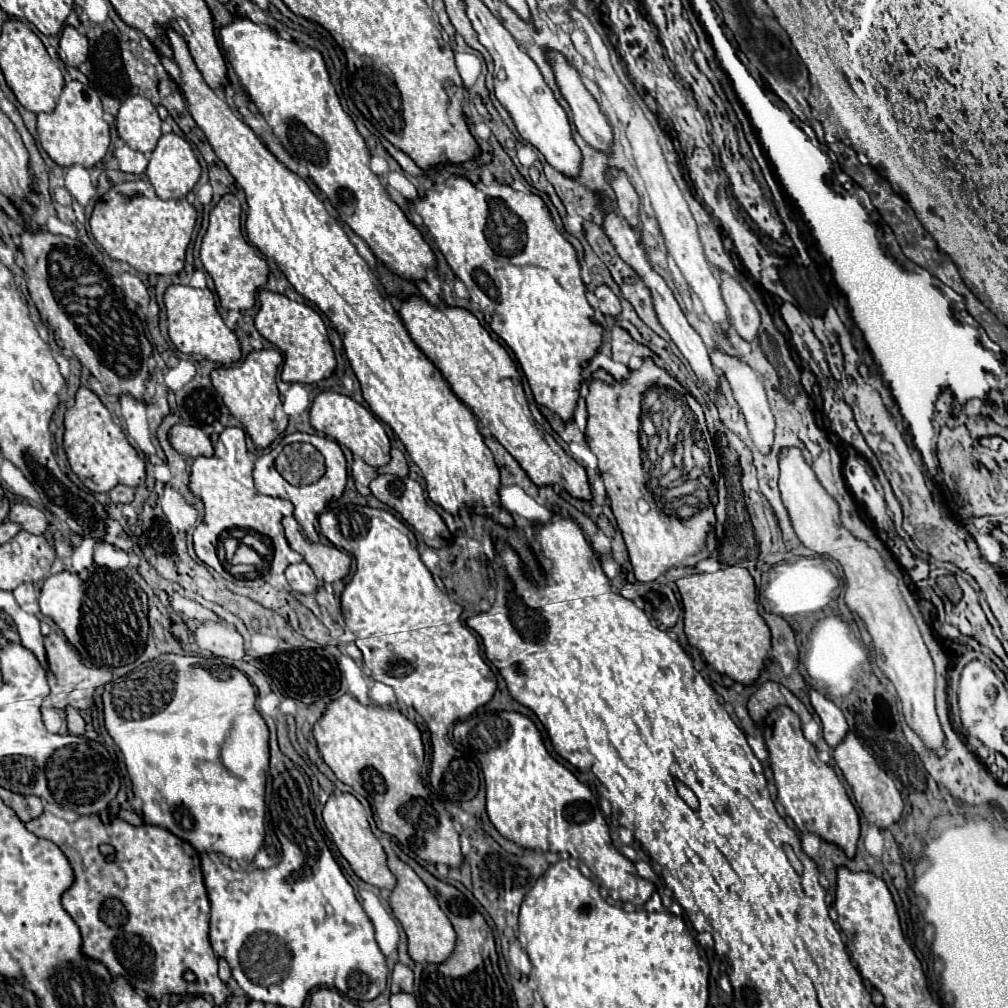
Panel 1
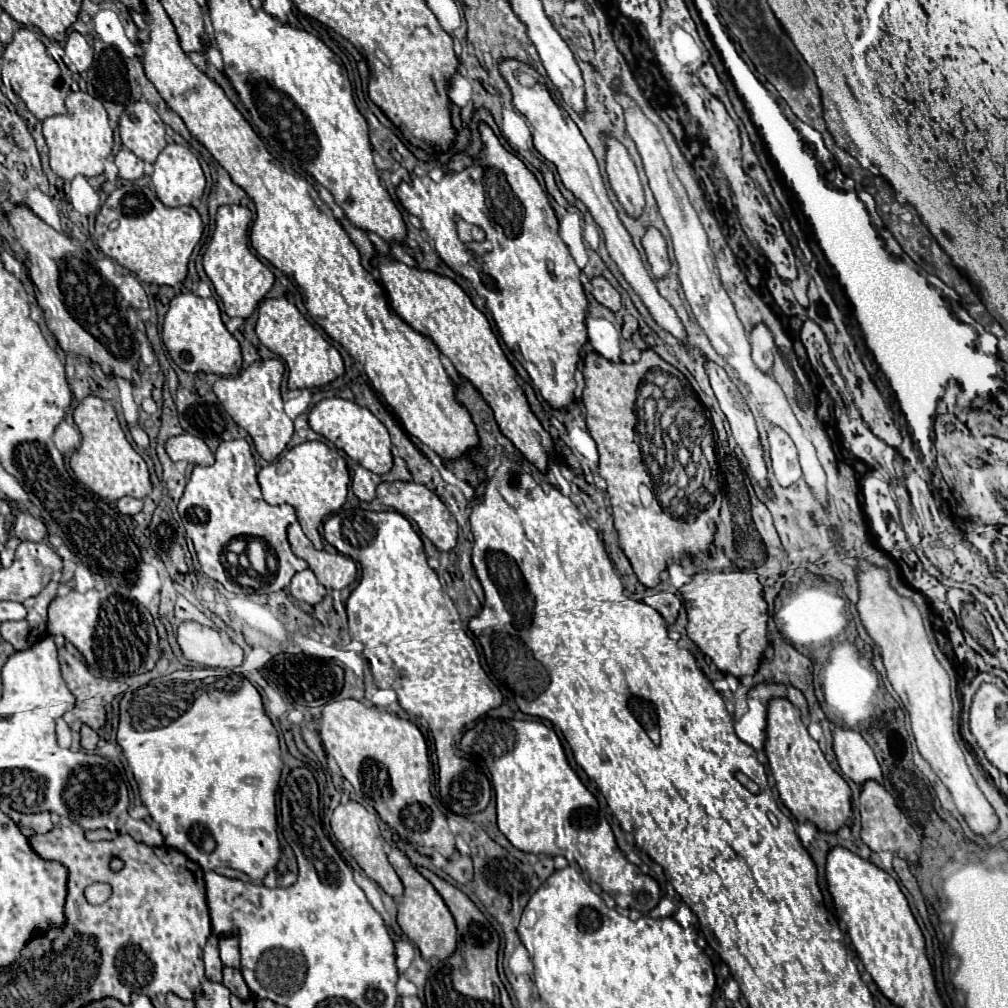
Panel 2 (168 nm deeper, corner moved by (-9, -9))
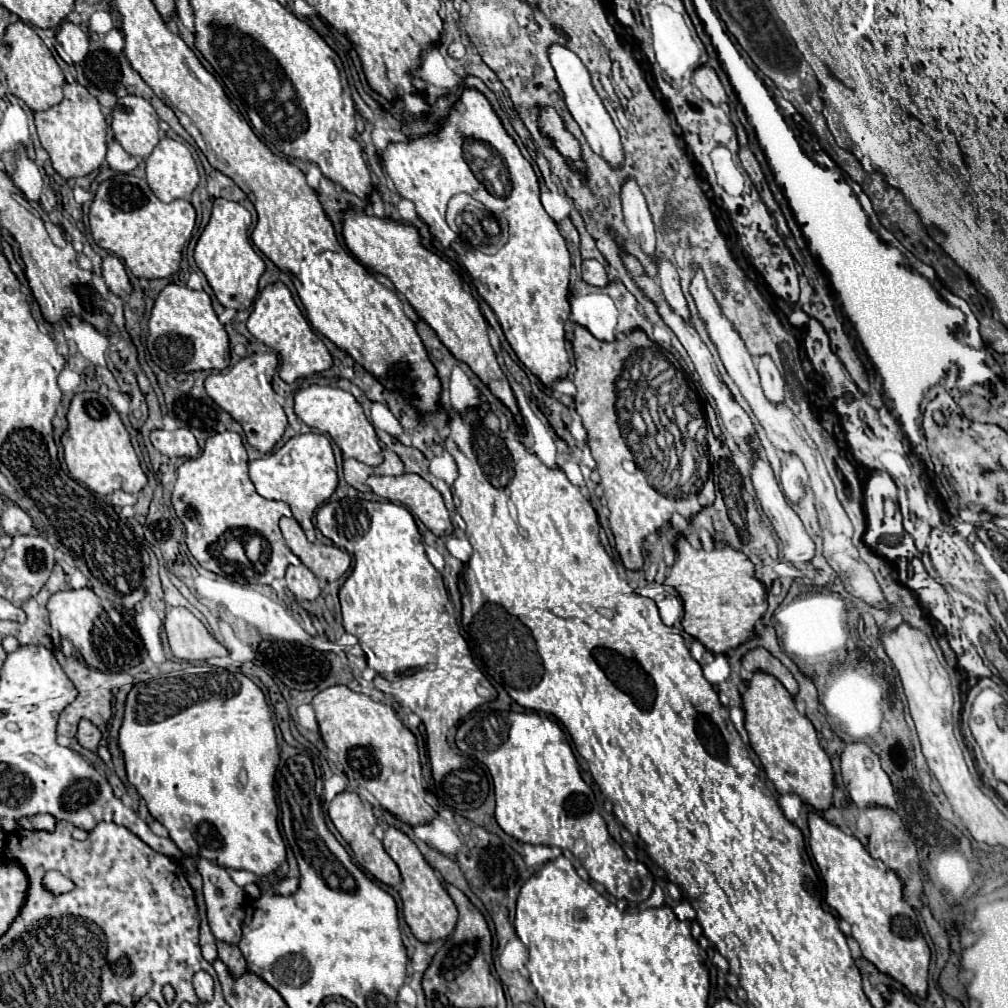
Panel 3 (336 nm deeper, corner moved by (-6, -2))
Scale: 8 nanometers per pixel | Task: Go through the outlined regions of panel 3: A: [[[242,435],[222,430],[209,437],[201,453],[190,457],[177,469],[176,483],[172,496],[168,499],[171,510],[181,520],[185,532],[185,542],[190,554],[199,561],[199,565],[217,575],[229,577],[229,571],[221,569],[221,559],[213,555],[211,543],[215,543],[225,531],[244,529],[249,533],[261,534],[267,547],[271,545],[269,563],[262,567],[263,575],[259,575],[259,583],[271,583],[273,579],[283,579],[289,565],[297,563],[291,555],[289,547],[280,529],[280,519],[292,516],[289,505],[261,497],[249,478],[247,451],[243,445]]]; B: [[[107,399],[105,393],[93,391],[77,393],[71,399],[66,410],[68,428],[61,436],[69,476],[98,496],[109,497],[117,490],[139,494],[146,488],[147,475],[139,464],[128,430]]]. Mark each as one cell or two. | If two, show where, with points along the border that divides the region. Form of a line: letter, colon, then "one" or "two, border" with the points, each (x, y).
A: one
B: one

